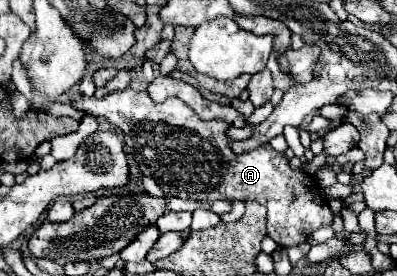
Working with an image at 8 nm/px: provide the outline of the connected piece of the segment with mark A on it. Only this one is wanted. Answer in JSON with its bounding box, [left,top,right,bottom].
[71,91,333,247]

